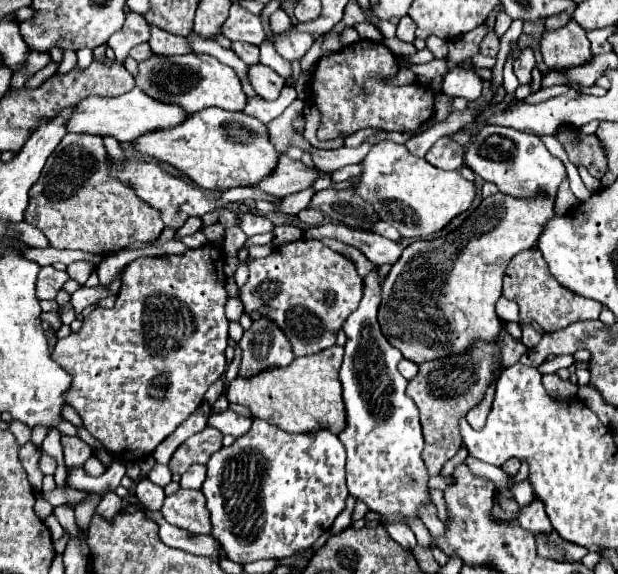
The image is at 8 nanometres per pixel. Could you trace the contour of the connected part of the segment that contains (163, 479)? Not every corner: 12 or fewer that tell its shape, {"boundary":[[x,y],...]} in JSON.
{"boundary":[[168,465],[150,469],[148,479],[166,487],[172,481]]}

